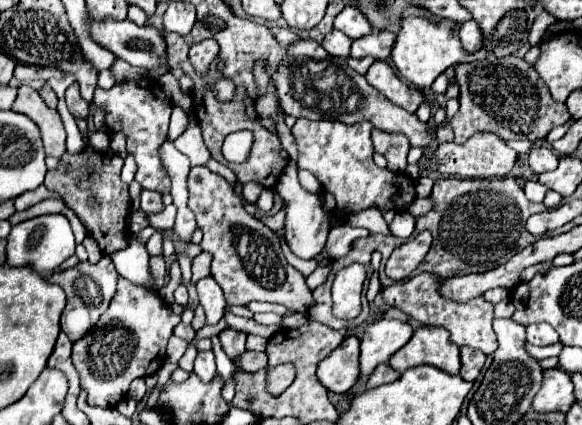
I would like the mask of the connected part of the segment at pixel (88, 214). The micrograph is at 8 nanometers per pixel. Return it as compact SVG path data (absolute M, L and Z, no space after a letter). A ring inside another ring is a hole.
M83 135L83 141L85 141L83 151L79 151L75 155L65 151L65 155L61 157L61 165L53 171L47 171L45 187L49 191L59 193L61 199L65 201L65 205L69 205L77 213L77 217L81 219L89 237L93 237L99 243L101 253L113 255L127 247L127 233L129 233L129 229L127 229L127 217L131 211L129 191L127 191L127 183L123 183L119 177L123 159L119 155L109 157L107 153L95 151L87 143L87 135ZM91 199L95 199L99 205L93 207Z

